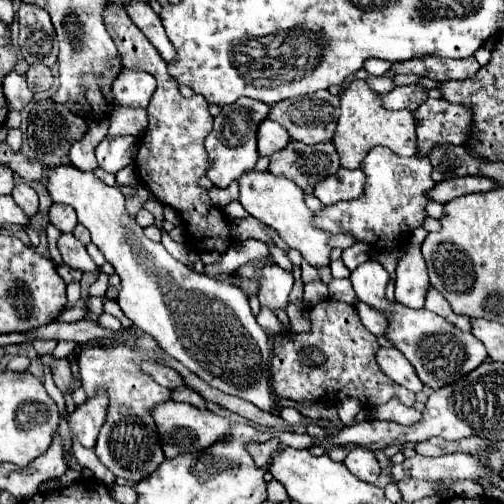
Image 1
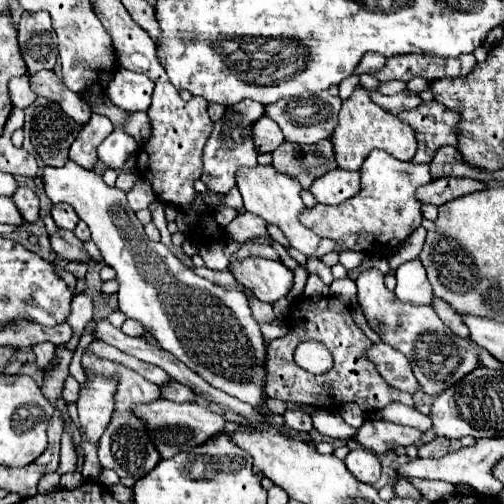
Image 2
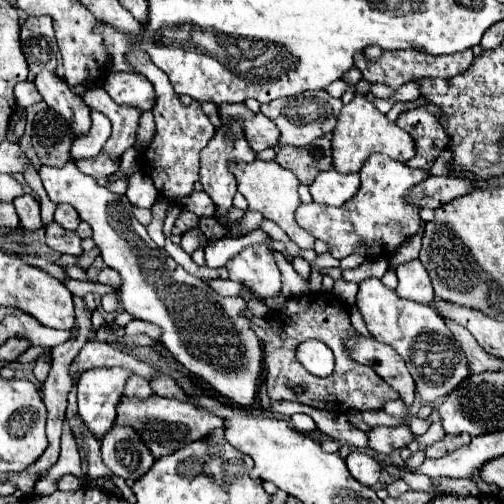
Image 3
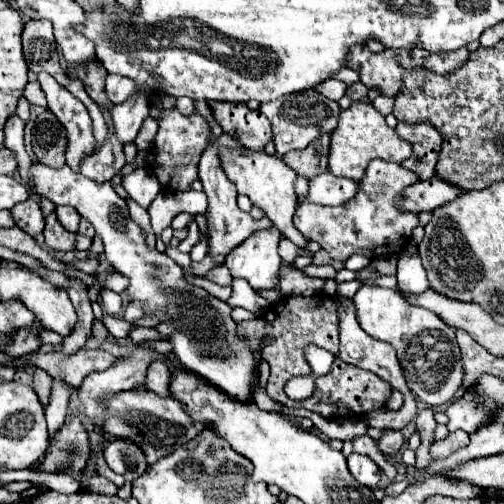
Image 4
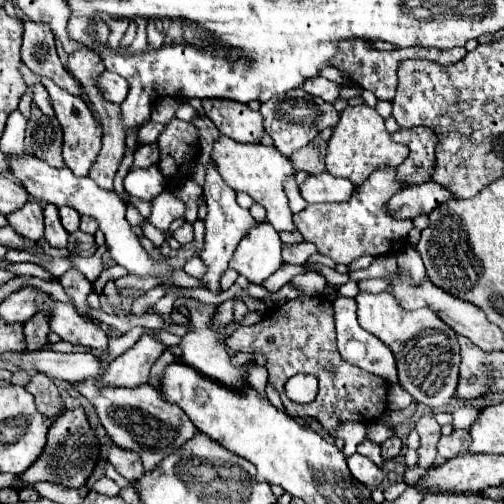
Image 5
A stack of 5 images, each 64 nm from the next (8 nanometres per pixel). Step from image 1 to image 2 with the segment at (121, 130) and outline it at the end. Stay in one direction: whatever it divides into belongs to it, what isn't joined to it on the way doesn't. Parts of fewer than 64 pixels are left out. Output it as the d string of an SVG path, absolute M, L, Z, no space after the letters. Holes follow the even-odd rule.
M130 112L128 118L124 120L124 126L122 126L124 132L128 132L130 136L134 136L134 140L142 146L144 140L150 138L150 120L148 120L148 114L146 112Z

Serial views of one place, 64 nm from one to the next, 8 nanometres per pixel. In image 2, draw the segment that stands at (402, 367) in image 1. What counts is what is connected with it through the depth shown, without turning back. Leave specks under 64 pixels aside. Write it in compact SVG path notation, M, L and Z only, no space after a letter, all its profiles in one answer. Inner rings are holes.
M380 342L374 344L368 350L368 358L372 358L372 362L376 364L378 372L384 376L384 380L388 384L392 384L394 388L400 388L404 392L414 394L416 390L420 390L420 384L416 384L412 366L408 364L408 360L396 352L392 346Z

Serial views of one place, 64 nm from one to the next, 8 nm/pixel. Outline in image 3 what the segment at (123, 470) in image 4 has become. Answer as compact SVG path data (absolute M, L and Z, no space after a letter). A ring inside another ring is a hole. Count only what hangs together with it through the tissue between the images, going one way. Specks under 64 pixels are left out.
M114 424L102 438L102 462L124 480L142 478L154 464L152 452L132 426Z

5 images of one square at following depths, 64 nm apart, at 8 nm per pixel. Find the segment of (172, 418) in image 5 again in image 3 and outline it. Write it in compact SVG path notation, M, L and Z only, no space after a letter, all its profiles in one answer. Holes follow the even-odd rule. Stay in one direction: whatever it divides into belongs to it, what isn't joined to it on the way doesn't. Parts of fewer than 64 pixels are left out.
M152 396L148 400L122 398L120 404L118 404L116 420L120 424L134 426L138 430L138 434L142 436L142 440L146 442L146 446L152 450L154 458L164 458L168 454L180 450L182 444L188 446L188 444L208 436L208 432L224 426L224 420L220 416L202 410L192 402L168 400L168 398L160 398L160 396Z

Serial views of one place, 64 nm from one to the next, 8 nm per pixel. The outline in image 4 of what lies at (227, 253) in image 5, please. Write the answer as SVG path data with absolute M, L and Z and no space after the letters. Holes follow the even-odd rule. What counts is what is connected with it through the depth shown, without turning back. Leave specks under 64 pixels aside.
M220 134L220 136L202 152L202 158L200 158L200 182L202 182L204 192L206 192L206 196L208 196L208 212L206 212L208 232L210 232L210 238L208 238L210 248L208 248L208 252L214 254L214 256L226 256L232 246L242 244L252 232L272 228L272 224L270 224L268 218L252 220L248 212L242 212L242 210L236 206L236 194L238 194L238 192L236 192L236 186L232 184L232 180L228 180L228 176L226 176L224 170L222 170L220 156L218 156L218 150L220 150L220 148L232 148L232 150L244 152L244 148L240 146L240 142L238 142L232 134Z

